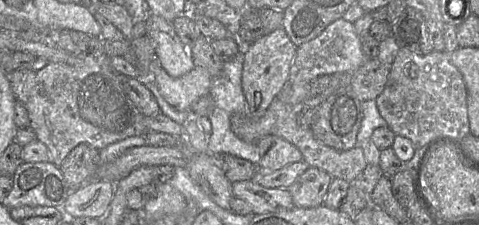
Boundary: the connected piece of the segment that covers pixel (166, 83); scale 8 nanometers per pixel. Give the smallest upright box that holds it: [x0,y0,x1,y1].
[149,57,213,111]

